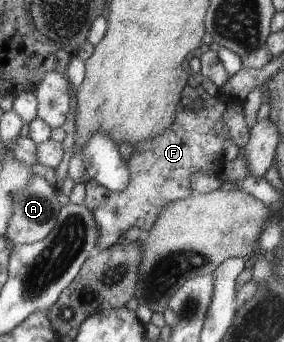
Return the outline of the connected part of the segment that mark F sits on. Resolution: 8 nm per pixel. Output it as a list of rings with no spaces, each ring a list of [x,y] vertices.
[[[187,85],[181,92],[181,100],[177,102],[173,122],[169,128],[165,128],[159,136],[151,140],[141,140],[135,146],[127,160],[129,182],[119,192],[111,192],[105,186],[97,184],[93,178],[85,183],[85,196],[83,205],[93,215],[97,224],[97,240],[95,250],[107,248],[117,242],[117,238],[124,234],[130,226],[137,226],[141,232],[151,230],[159,210],[175,200],[181,200],[189,196],[192,191],[189,186],[189,176],[193,172],[214,172],[223,162],[223,140],[213,132],[214,121],[221,122],[227,128],[227,138],[242,149],[249,140],[249,129],[243,117],[243,101],[237,98],[223,98],[221,100],[209,100],[209,108],[203,112],[191,110],[191,101],[205,100],[205,96],[199,92],[199,88],[191,88]]]

